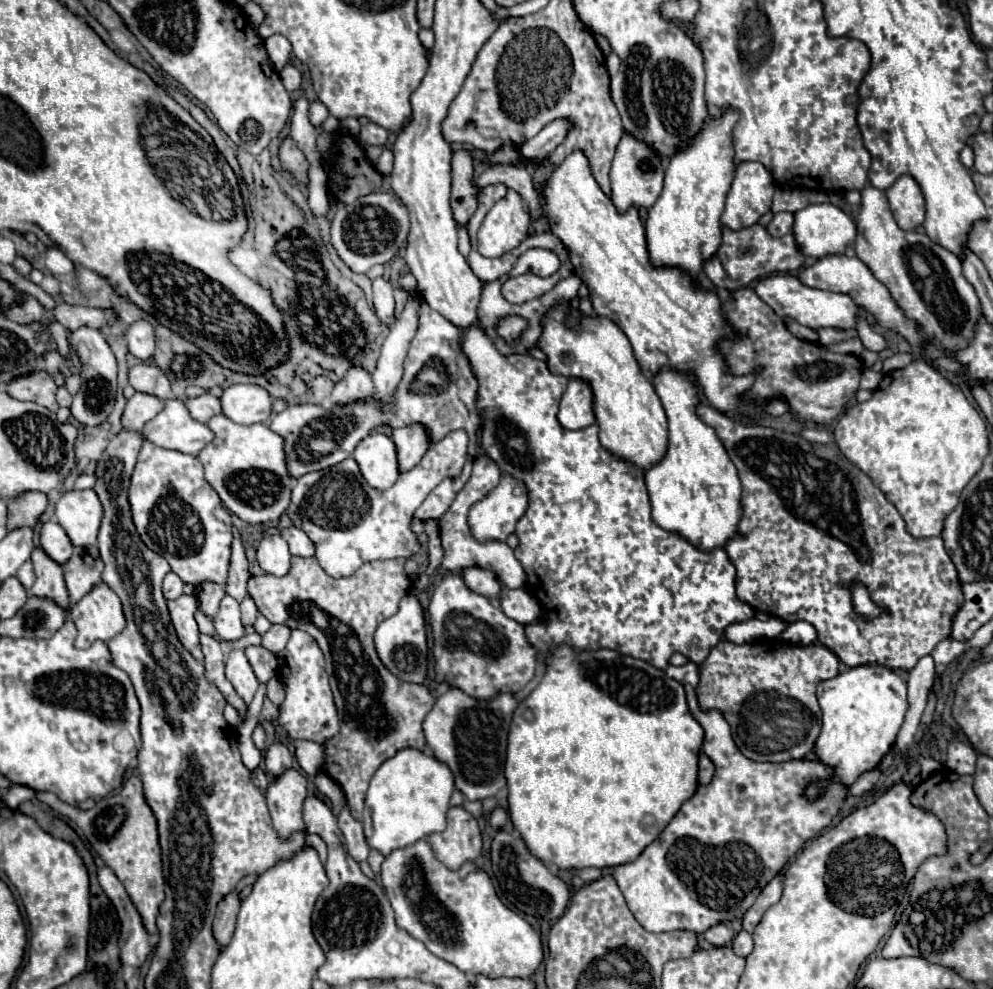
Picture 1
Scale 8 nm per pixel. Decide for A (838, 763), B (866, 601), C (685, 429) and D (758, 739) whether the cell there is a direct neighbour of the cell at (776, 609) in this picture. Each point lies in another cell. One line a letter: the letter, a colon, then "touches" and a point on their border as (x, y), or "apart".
A: touches (878, 665)
B: touches (872, 599)
C: touches (731, 462)
D: touches (829, 649)

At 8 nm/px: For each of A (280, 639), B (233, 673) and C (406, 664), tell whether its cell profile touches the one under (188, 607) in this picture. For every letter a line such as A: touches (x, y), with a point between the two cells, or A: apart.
A: apart
B: apart
C: apart

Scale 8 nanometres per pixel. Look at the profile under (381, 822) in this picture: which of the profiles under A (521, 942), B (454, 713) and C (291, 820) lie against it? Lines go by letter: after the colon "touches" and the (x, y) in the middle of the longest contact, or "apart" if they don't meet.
A: touches (405, 847)
B: touches (446, 765)
C: apart

